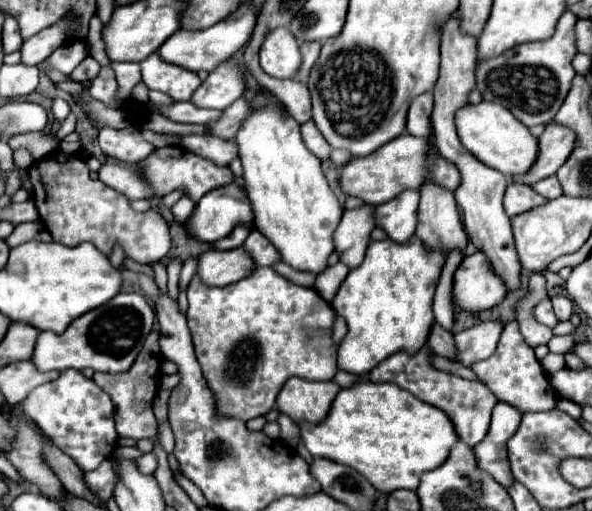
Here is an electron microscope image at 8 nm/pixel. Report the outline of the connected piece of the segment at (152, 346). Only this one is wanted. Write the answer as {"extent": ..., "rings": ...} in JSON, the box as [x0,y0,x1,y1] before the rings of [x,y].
{"extent":[93,331,161,439],"rings":[[[159,331],[149,333],[145,339],[145,345],[133,363],[133,367],[127,373],[107,375],[107,373],[95,373],[93,381],[113,399],[115,403],[115,423],[119,437],[133,437],[133,439],[151,439],[157,433],[157,419],[153,415],[153,399],[157,395],[157,385],[161,379],[159,367],[161,367],[161,349],[159,349]]]}

